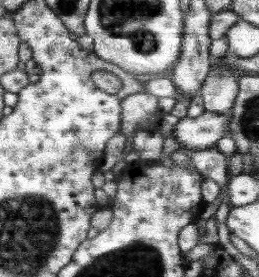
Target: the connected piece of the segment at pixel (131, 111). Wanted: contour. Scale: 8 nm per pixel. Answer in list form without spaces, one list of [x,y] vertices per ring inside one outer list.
[[[140,92],[127,96],[121,104],[120,133],[126,138],[134,138],[138,129],[157,132],[163,115],[164,112],[158,107],[158,97],[154,94]]]

